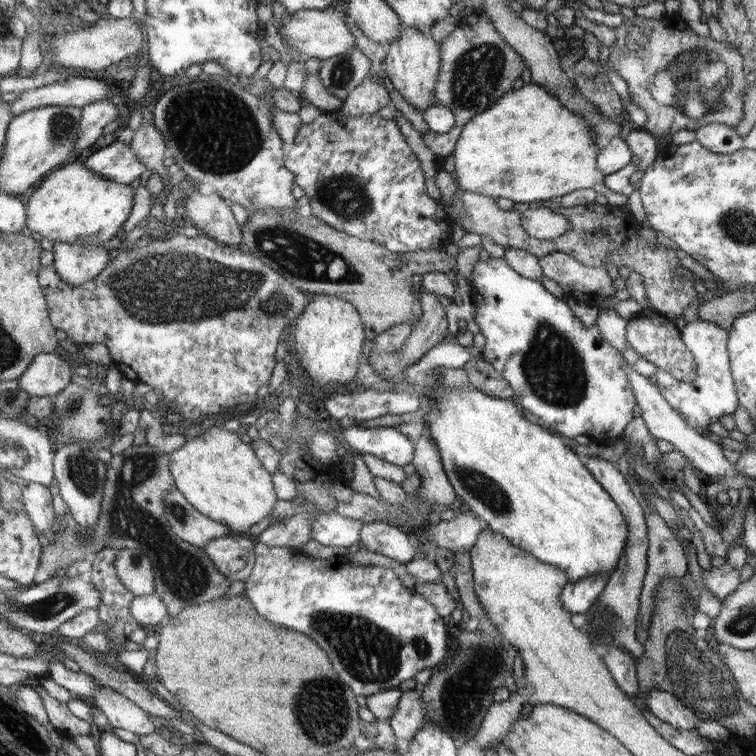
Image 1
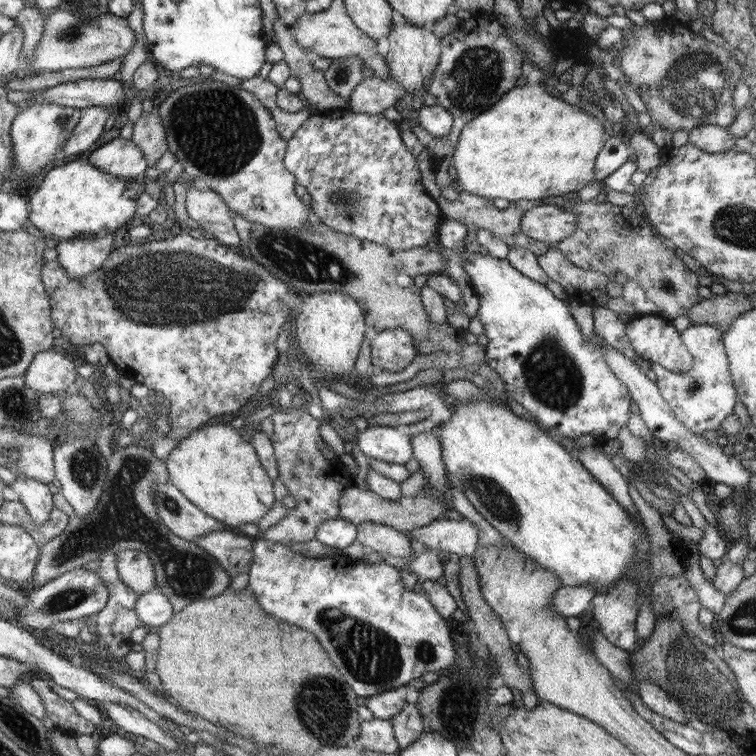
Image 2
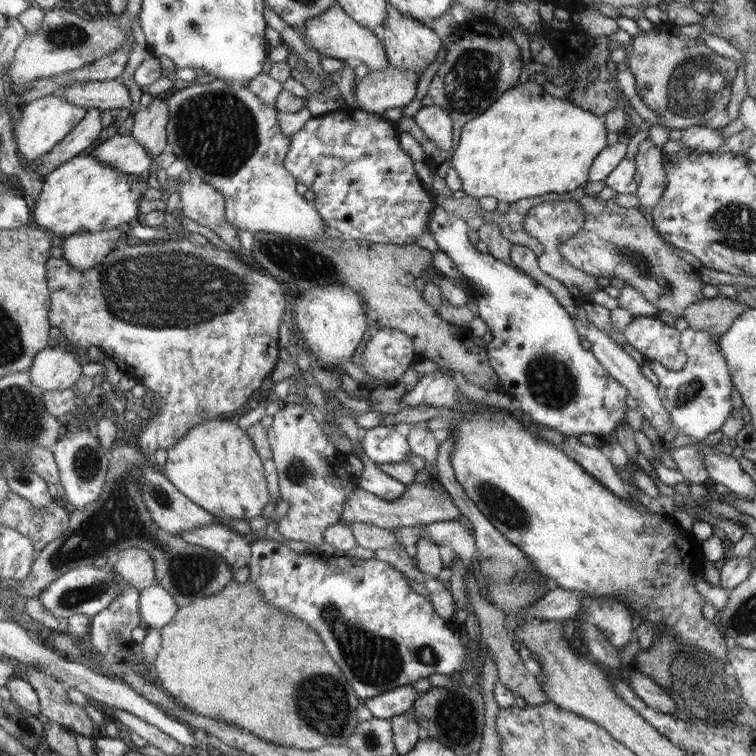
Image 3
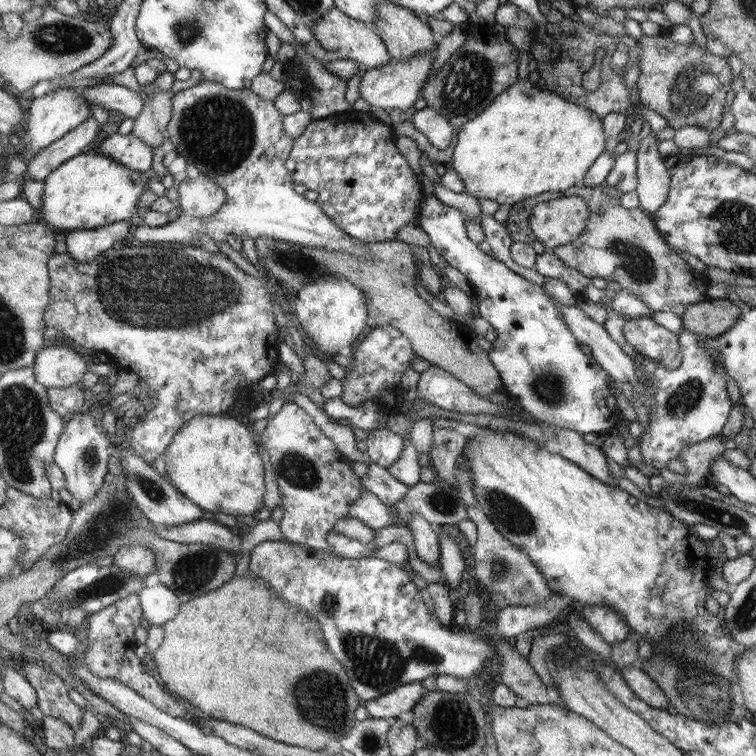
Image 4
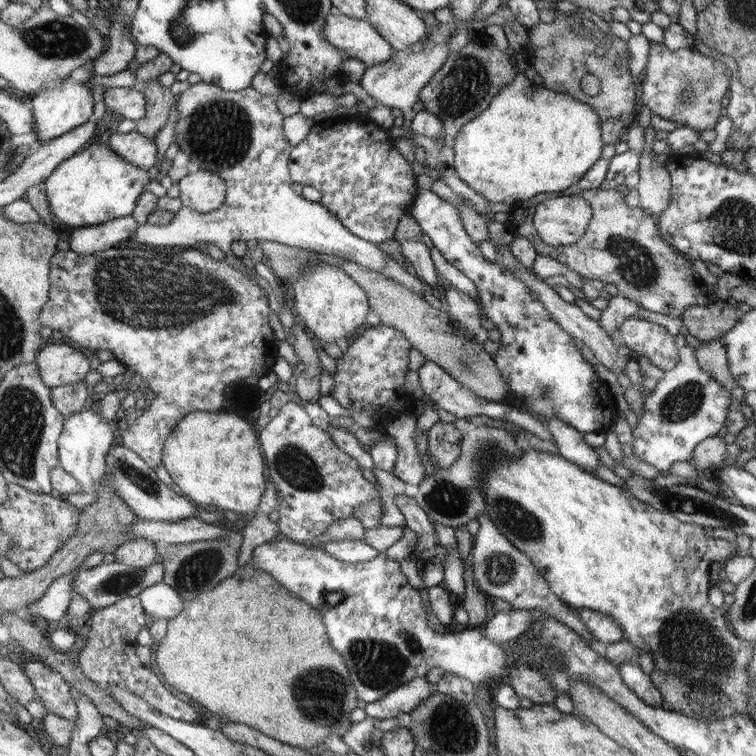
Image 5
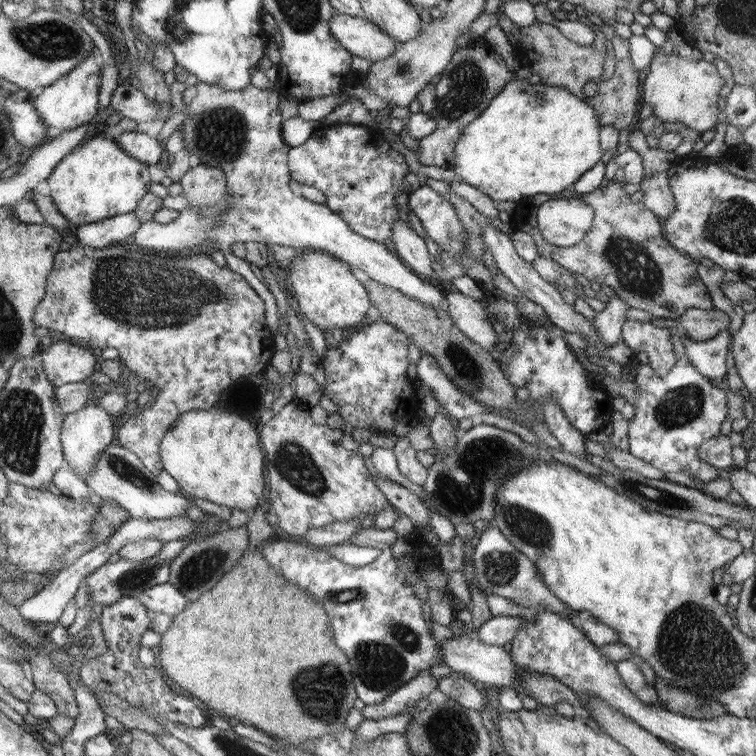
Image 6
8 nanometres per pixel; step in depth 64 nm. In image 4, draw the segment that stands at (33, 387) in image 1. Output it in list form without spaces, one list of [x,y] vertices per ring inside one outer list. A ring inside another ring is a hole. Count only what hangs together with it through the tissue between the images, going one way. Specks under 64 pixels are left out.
[[[68,342],[48,343],[36,357],[33,364],[34,374],[40,384],[48,390],[66,388],[81,382],[88,372],[83,354]]]

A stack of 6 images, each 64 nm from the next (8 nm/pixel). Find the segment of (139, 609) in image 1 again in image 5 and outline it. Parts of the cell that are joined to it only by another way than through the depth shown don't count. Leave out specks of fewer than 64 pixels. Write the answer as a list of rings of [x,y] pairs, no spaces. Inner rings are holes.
[[[163,581],[145,588],[137,597],[151,621],[174,618],[180,614],[185,605],[185,600],[176,590]]]

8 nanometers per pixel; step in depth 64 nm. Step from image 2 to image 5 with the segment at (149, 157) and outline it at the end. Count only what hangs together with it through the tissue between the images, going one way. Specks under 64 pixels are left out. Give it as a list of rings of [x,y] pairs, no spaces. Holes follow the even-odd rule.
[[[157,78],[145,80],[144,84],[146,88],[143,96],[148,106],[143,118],[137,120],[135,131],[142,136],[155,139],[156,134],[162,130],[170,118],[175,97],[169,88],[160,85]]]

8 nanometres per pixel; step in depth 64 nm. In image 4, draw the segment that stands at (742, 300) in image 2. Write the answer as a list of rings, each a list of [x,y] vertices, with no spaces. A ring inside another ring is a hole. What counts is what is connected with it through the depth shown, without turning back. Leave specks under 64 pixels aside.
[[[710,299],[689,305],[681,318],[685,330],[714,339],[732,329],[740,316],[741,309],[729,299]]]

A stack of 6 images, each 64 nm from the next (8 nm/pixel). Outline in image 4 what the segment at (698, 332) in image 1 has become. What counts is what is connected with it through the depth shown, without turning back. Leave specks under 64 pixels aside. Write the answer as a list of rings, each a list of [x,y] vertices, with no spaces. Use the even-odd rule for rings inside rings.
[[[682,330],[679,338],[682,363],[678,369],[670,370],[650,359],[645,359],[640,368],[643,377],[653,387],[655,404],[648,408],[650,424],[648,430],[643,428],[638,445],[644,461],[658,469],[667,468],[668,460],[677,459],[687,446],[720,436],[734,403],[729,397],[727,377],[722,372],[722,366],[710,356],[708,339],[688,330]]]

